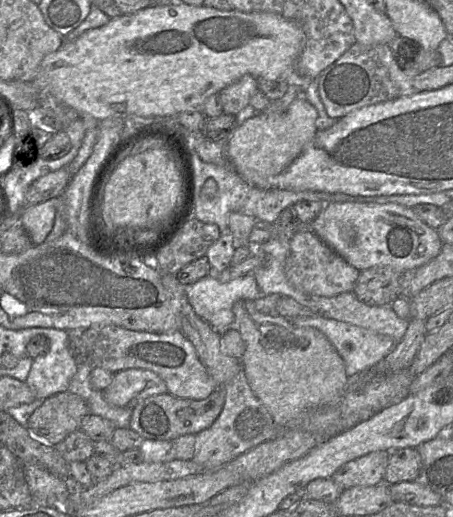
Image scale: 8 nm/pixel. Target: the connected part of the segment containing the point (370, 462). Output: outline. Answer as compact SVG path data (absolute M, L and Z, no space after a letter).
M374 451L341 466L332 480L347 489L354 486L374 486L382 483L390 452Z

